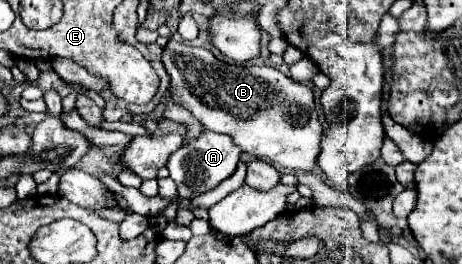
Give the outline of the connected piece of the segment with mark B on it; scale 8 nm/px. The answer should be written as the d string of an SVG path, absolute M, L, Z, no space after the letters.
M168 40L162 64L170 74L170 94L190 110L198 122L212 130L230 134L242 152L280 164L290 170L312 174L318 170L322 124L314 106L312 90L294 82L272 66L234 66L218 60L210 50Z

